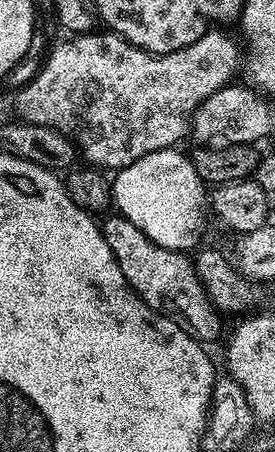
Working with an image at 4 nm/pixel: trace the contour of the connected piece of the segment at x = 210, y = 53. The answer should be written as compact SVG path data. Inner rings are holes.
M90 30L74 35L72 38L65 38L62 44L57 44L49 52L49 57L45 60L45 65L37 72L37 77L22 90L17 96L17 112L22 121L26 124L38 124L39 126L51 126L55 130L59 130L67 139L73 141L76 151L86 156L90 165L96 166L101 170L120 170L131 166L131 162L135 162L139 158L143 158L147 154L151 154L160 148L171 148L180 145L180 140L187 136L191 128L191 117L193 111L211 94L218 92L223 86L228 85L234 79L233 71L237 68L237 48L224 36L224 31L210 30L206 36L199 38L199 42L195 42L191 46L187 46L183 50L175 50L167 53L166 56L159 56L152 52L144 52L142 48L135 47L134 44L128 44L122 36L118 36L116 32L108 30Z

